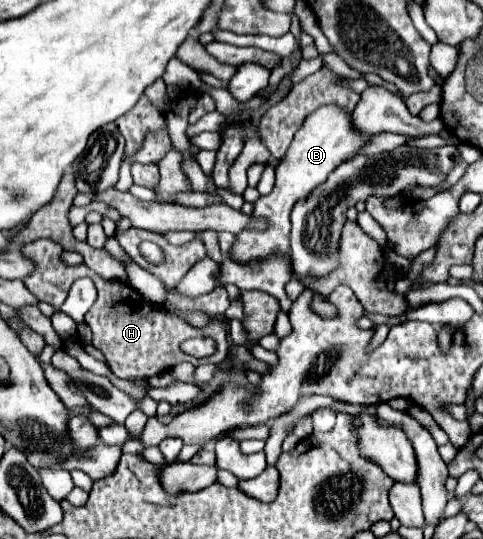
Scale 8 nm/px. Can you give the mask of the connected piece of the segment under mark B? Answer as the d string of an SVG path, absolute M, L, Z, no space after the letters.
M328 104L320 106L316 112L308 114L306 120L302 122L300 130L296 132L288 152L276 166L276 184L274 190L268 196L262 196L254 204L254 216L266 218L272 226L266 232L240 232L236 244L232 246L232 260L236 262L250 262L250 260L260 260L266 258L272 252L284 252L290 256L290 242L288 242L288 232L290 232L290 210L294 202L300 198L308 196L312 188L322 184L328 174L346 158L356 156L372 136L360 136L360 132L352 132L352 114L338 106L338 104Z

